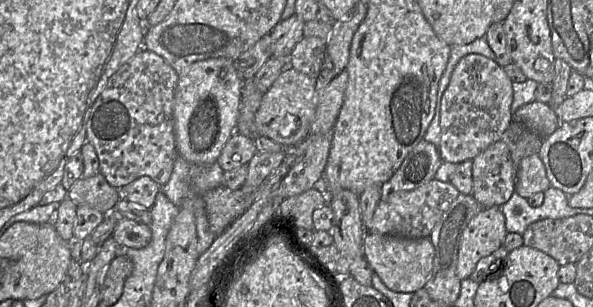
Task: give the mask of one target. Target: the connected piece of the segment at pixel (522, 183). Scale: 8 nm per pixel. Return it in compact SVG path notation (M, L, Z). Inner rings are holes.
M538 154L523 158L517 169L515 191L528 199L537 192L544 192L551 187L542 159Z

